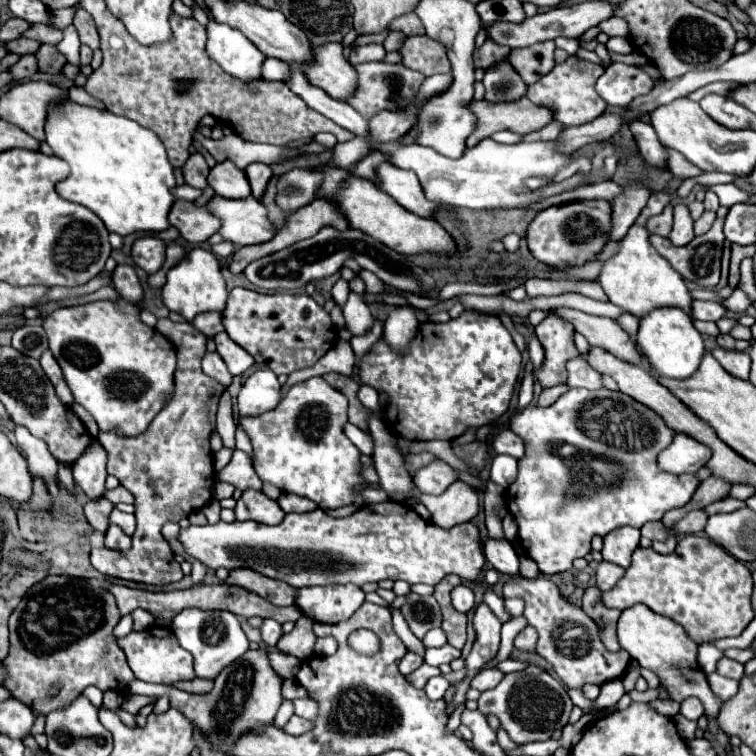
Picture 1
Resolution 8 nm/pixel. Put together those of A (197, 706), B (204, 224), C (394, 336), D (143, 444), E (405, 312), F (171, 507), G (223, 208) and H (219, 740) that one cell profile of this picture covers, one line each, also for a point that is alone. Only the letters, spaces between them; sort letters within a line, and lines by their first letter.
A H
B
C E
D F
G

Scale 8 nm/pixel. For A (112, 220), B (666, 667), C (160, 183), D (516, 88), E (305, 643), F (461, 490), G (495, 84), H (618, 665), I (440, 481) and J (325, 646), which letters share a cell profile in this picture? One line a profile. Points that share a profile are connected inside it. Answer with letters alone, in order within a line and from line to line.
A C
B
D G
E
F
H
I
J

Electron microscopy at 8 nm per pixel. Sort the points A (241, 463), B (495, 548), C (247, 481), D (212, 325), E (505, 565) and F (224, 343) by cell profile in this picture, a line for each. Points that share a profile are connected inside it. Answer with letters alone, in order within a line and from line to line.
A C
B E
D
F

